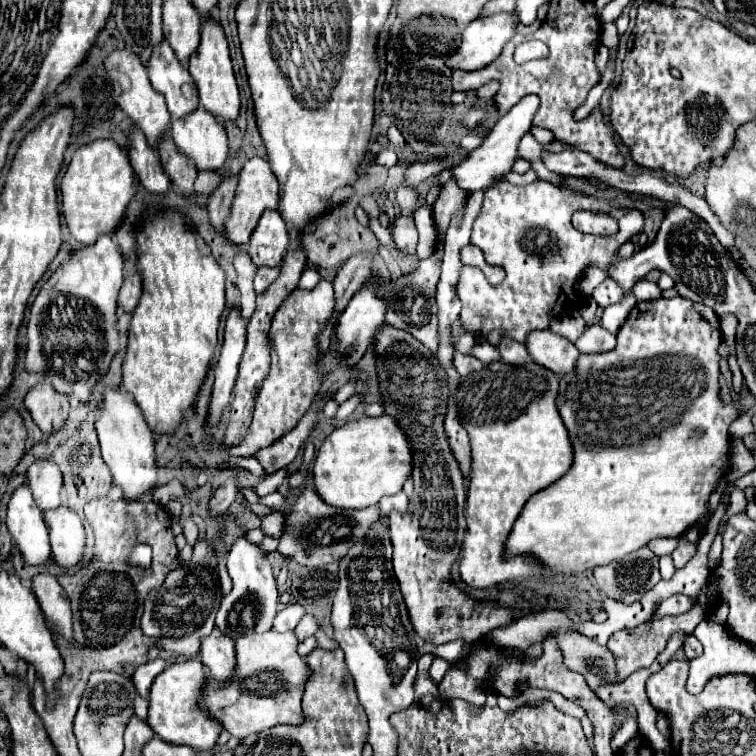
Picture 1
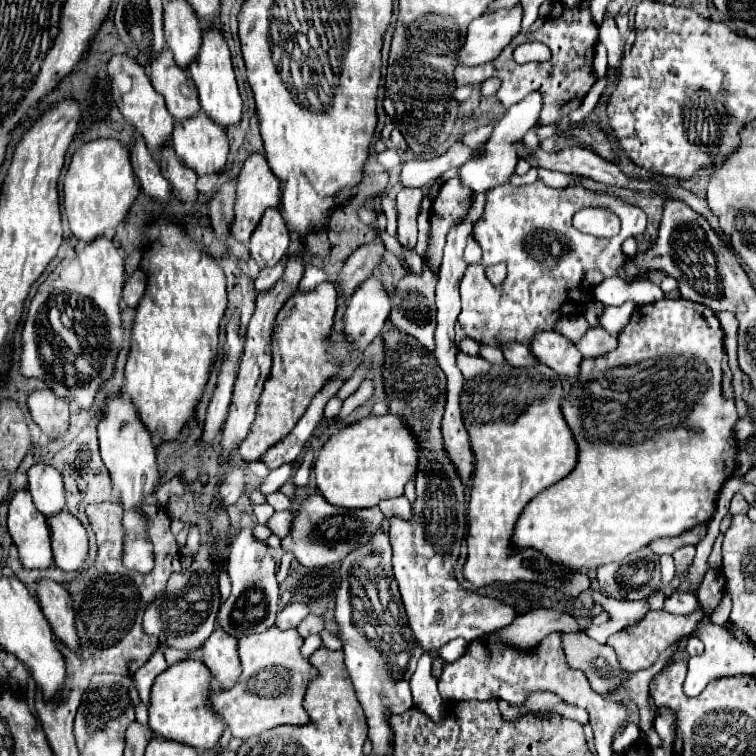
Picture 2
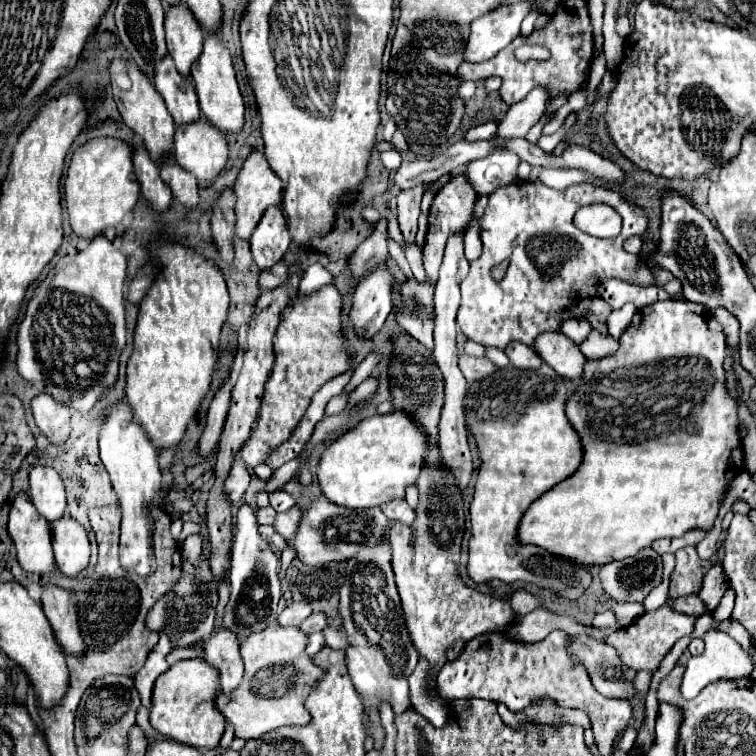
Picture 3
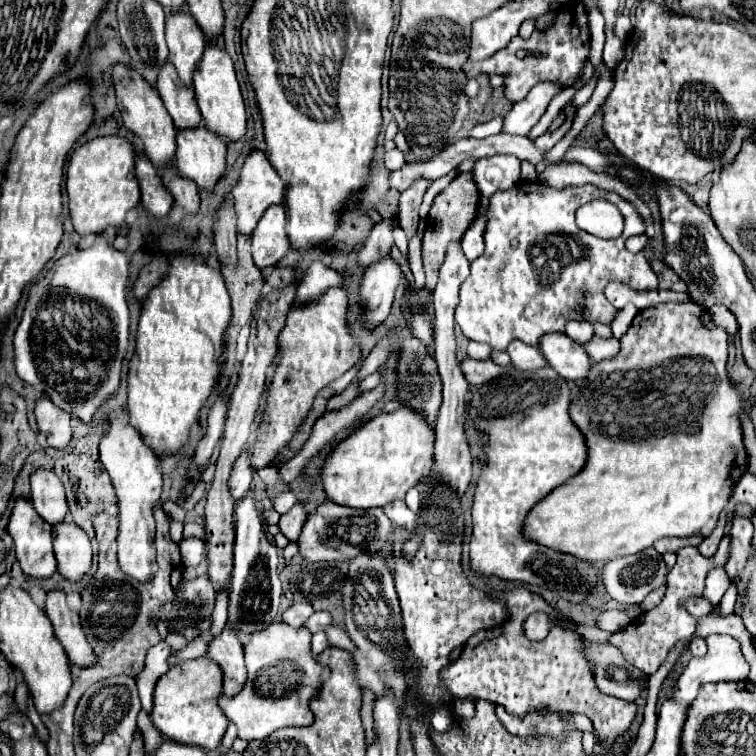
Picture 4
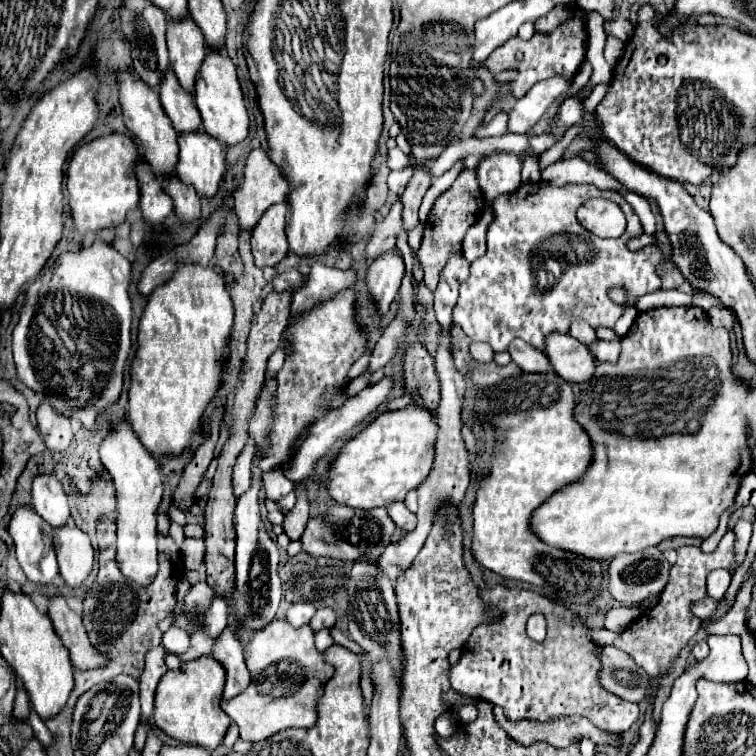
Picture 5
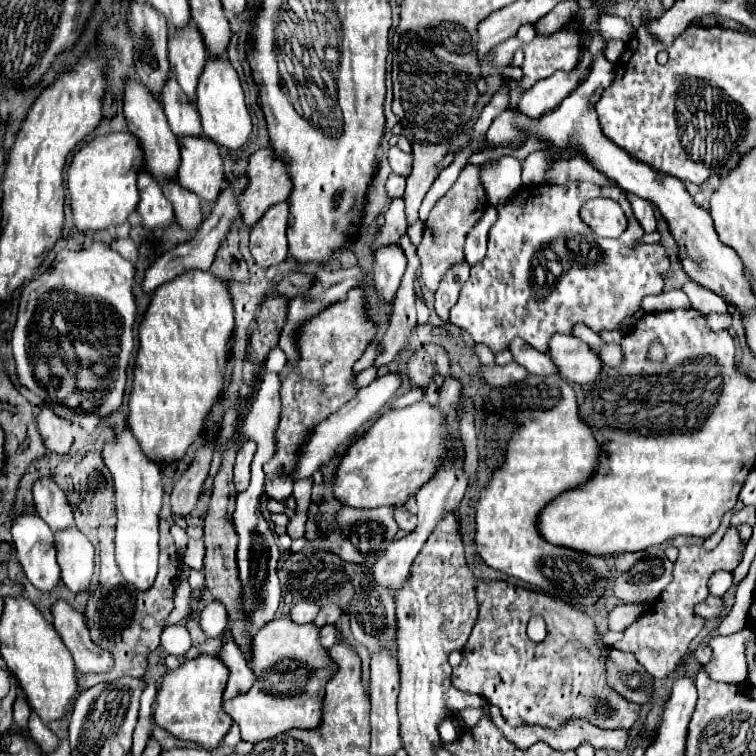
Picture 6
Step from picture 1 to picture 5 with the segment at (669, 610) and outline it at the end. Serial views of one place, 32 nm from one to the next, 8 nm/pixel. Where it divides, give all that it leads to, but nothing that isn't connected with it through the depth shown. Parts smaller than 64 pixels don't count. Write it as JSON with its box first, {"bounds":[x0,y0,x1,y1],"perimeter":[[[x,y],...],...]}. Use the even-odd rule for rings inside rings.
{"bounds":[692,598,720,622],"perimeter":[[[704,598],[704,600],[696,602],[696,604],[692,604],[692,614],[698,616],[698,618],[702,618],[704,622],[708,622],[708,620],[712,620],[712,616],[716,614],[718,606],[720,606],[720,600]]]}

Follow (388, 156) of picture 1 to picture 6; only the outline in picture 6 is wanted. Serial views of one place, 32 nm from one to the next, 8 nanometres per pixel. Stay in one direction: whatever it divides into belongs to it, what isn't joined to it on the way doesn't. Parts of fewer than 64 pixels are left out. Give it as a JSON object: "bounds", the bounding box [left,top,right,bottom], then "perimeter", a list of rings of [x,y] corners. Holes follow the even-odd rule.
{"bounds":[390,146,412,174],"perimeter":[[[398,146],[390,148],[390,166],[396,174],[410,174],[412,170],[412,154],[404,154]]]}

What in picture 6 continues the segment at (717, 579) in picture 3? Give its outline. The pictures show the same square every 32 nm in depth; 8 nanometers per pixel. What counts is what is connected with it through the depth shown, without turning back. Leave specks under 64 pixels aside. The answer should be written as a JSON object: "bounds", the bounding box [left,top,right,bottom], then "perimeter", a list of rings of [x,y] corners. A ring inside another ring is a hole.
{"bounds":[708,572,734,596],"perimeter":[[[716,572],[714,576],[712,576],[712,580],[708,582],[708,588],[710,588],[710,594],[718,594],[718,596],[722,596],[730,586],[732,586],[732,582],[734,582],[734,576],[732,576],[732,572]]]}

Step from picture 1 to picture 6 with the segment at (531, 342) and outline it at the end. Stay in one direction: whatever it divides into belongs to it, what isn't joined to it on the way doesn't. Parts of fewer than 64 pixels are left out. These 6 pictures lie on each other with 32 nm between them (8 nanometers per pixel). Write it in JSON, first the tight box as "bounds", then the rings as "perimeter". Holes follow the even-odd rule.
{"bounds":[550,336,600,384],"perimeter":[[[552,336],[550,356],[568,382],[594,384],[600,378],[600,356],[576,336]]]}

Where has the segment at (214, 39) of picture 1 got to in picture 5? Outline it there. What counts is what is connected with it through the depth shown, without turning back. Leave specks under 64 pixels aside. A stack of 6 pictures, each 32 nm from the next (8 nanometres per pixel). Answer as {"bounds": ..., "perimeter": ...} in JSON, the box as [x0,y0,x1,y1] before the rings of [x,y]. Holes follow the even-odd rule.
{"bounds":[194,52,250,146],"perimeter":[[[208,52],[208,56],[204,58],[204,68],[200,68],[200,76],[196,78],[194,100],[198,112],[202,114],[202,126],[206,134],[210,134],[212,138],[226,146],[236,146],[246,140],[250,132],[250,116],[244,104],[244,94],[236,76],[236,68],[228,54]]]}

